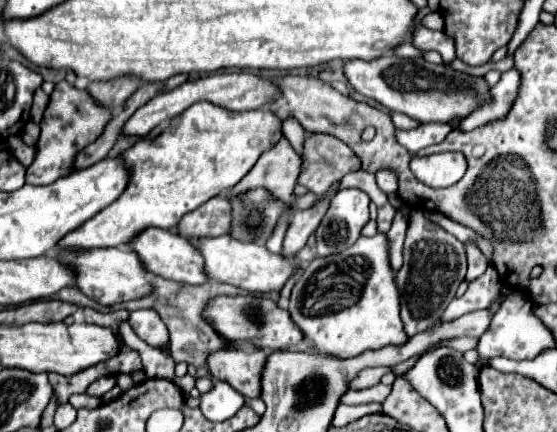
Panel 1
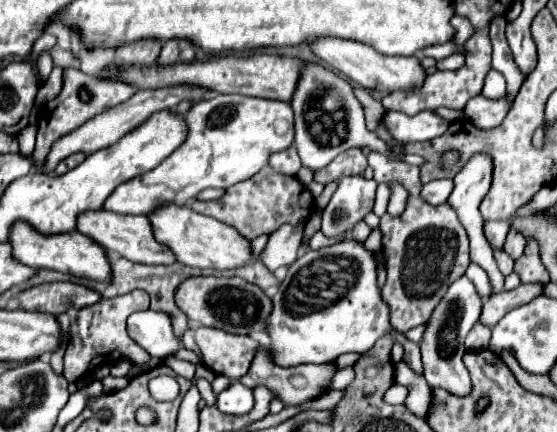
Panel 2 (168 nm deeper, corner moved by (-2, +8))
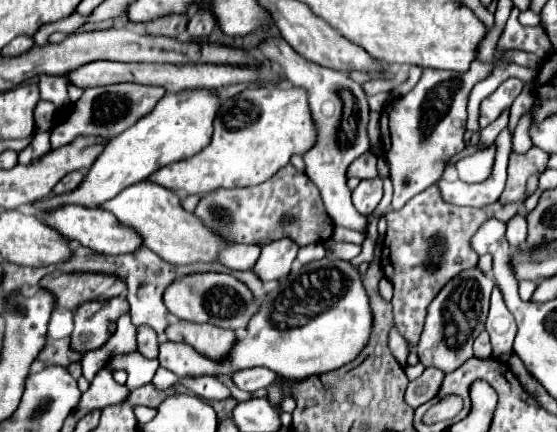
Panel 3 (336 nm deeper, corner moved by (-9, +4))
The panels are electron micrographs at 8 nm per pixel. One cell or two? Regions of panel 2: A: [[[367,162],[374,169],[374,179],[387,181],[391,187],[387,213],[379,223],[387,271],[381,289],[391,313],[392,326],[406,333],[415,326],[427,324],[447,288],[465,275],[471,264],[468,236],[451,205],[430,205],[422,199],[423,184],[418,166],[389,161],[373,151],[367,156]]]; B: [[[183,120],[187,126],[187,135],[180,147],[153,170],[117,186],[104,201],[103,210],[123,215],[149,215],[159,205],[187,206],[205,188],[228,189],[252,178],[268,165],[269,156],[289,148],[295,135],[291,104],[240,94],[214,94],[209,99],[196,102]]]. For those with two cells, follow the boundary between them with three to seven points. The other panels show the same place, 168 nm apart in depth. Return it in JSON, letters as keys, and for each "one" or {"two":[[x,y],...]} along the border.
{"A":{"two":[[389,183],[399,183],[408,193],[408,199],[398,216],[389,215],[387,212]]},"B":"one"}

